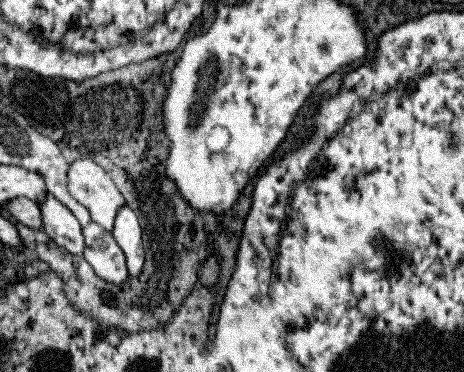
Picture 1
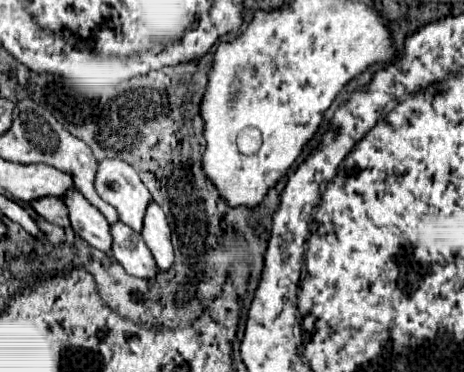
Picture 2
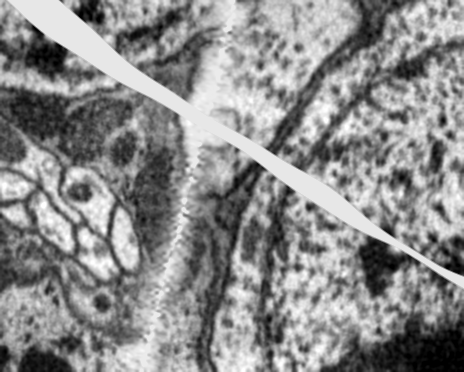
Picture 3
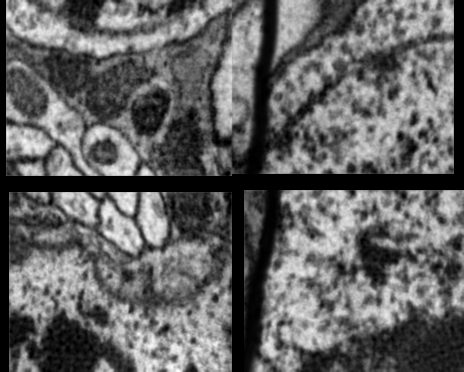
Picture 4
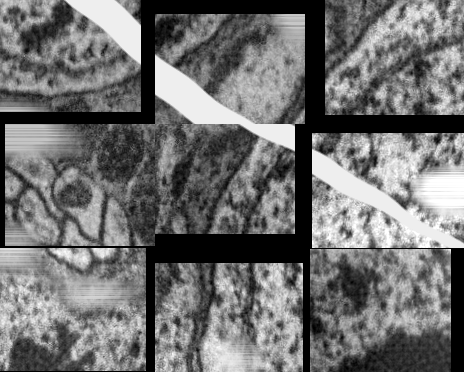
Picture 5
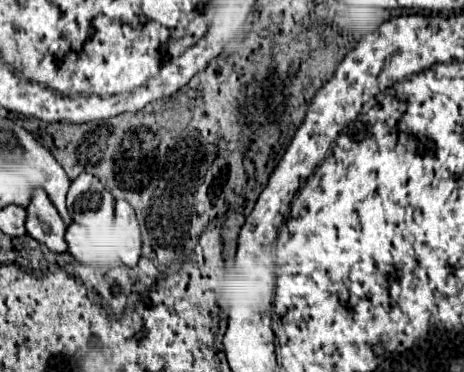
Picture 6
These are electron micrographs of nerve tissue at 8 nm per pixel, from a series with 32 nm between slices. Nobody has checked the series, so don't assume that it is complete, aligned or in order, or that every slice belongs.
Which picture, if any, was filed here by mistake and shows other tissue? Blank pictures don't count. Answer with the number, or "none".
none

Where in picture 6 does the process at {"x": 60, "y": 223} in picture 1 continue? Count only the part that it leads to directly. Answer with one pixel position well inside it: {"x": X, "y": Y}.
{"x": 43, "y": 222}

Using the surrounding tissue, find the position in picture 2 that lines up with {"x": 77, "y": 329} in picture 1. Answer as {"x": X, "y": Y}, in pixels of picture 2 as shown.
{"x": 108, "y": 329}

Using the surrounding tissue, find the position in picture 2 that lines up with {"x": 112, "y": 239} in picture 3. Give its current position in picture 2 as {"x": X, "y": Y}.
{"x": 142, "y": 233}

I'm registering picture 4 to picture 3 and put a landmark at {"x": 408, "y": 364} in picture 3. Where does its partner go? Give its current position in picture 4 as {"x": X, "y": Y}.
{"x": 412, "y": 353}

